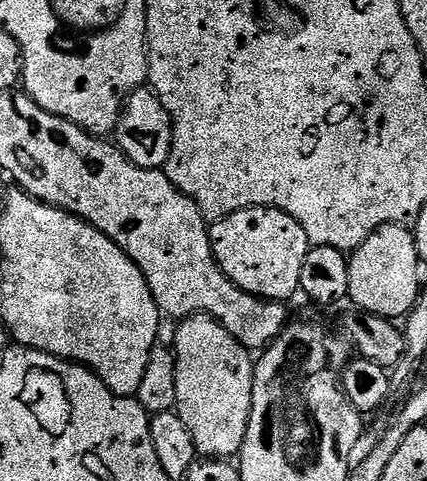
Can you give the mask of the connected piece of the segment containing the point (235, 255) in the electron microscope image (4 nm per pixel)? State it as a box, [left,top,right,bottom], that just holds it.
[209,205,304,302]

